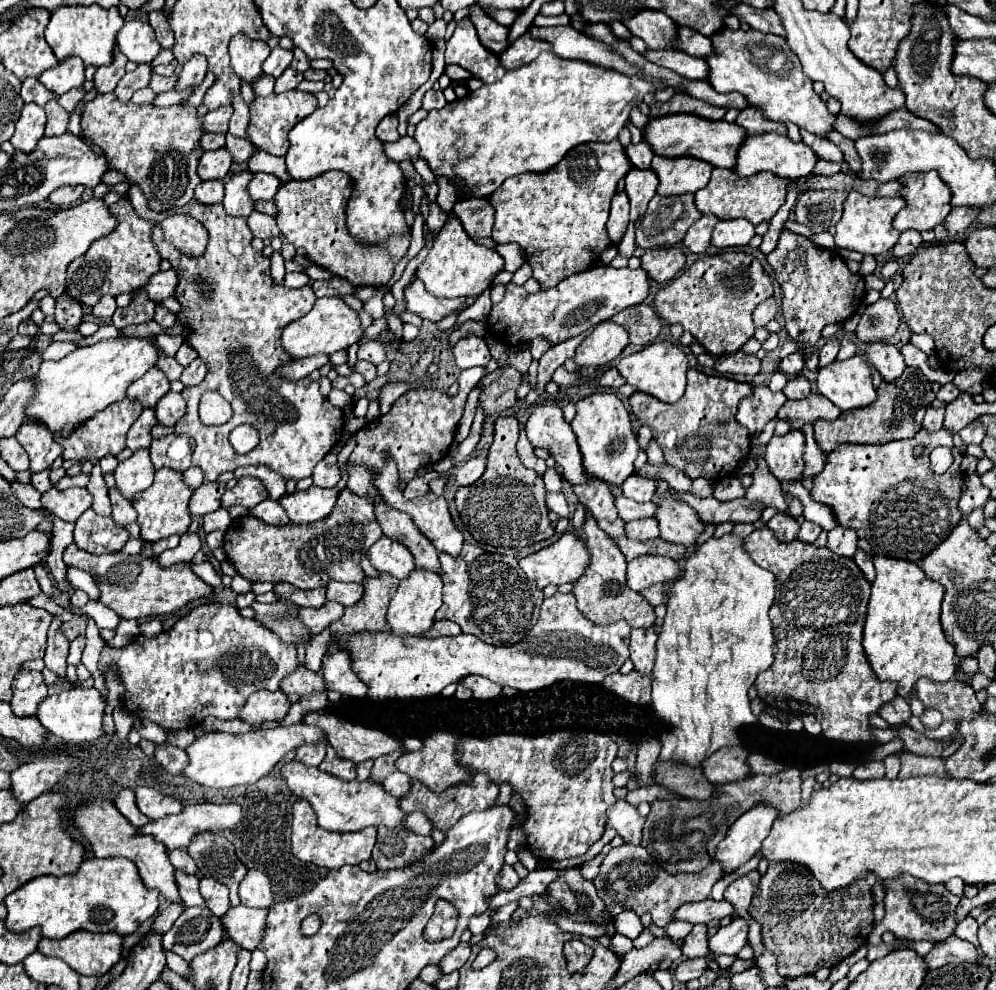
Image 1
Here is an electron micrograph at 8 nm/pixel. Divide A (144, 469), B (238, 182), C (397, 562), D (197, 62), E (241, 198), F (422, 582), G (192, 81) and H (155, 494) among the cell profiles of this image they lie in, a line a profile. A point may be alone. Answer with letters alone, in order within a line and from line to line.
A
B E
C
D G
F
H

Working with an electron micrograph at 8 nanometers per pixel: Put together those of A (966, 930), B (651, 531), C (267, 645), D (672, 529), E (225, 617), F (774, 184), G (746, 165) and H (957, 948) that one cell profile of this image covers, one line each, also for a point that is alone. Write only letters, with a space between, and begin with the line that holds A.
A
B
C E
D
F
G
H

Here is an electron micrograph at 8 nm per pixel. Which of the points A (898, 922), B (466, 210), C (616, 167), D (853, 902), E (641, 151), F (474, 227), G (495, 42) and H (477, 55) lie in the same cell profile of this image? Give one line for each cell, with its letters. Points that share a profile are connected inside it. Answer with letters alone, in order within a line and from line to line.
A
B F
C
D
E
G
H

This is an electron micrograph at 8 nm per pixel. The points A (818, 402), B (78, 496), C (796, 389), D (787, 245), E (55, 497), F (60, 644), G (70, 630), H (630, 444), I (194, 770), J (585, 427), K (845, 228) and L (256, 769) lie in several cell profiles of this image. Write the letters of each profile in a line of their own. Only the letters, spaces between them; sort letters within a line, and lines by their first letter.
A
B E
C
D
F
G
H J
I L
K

